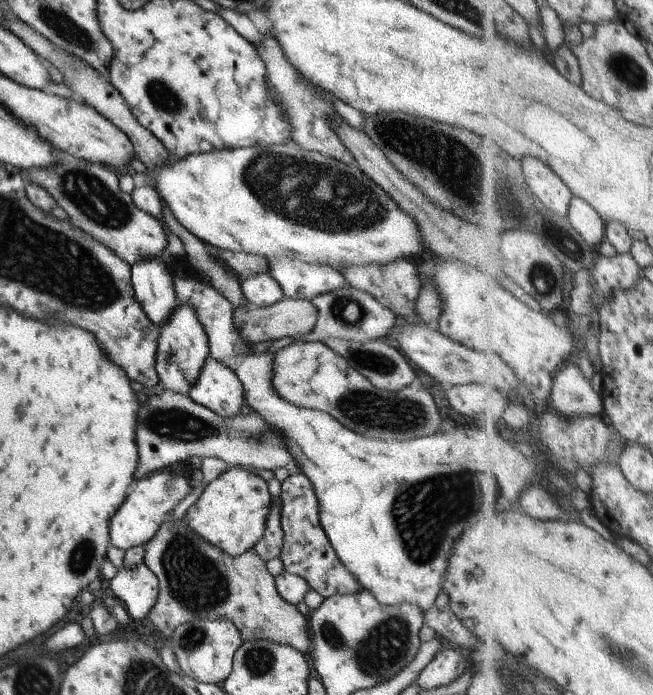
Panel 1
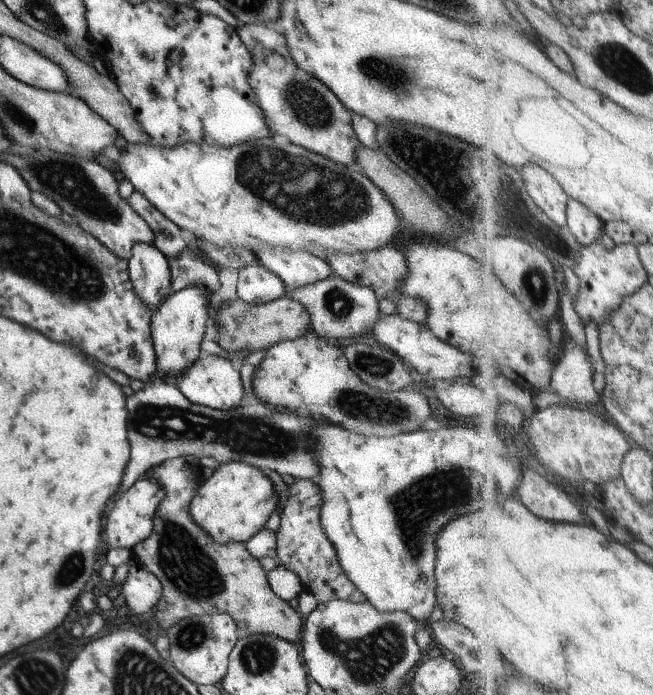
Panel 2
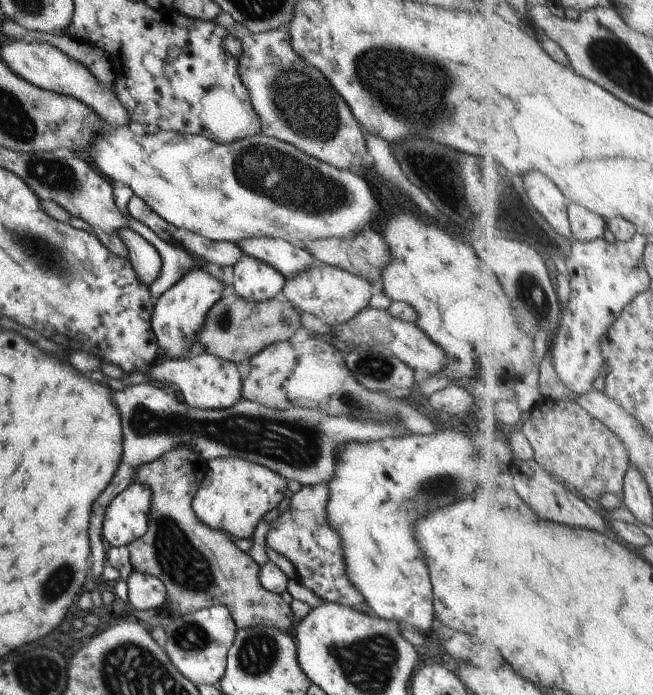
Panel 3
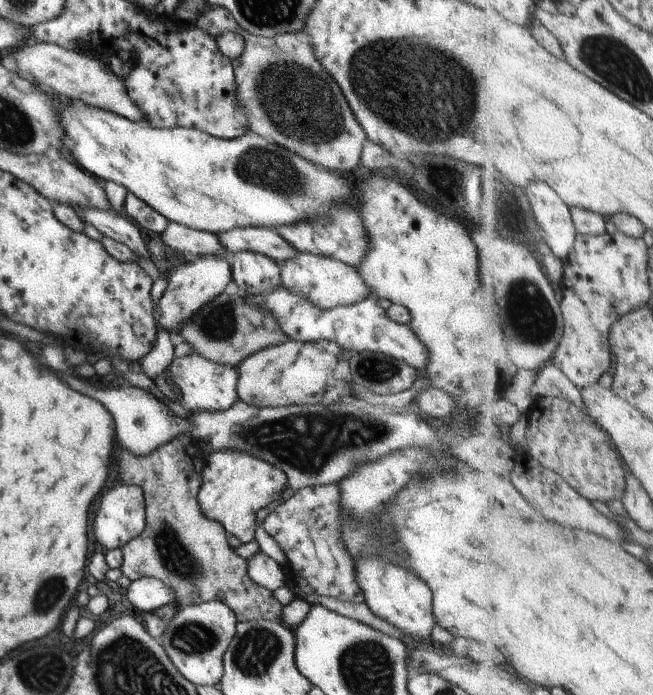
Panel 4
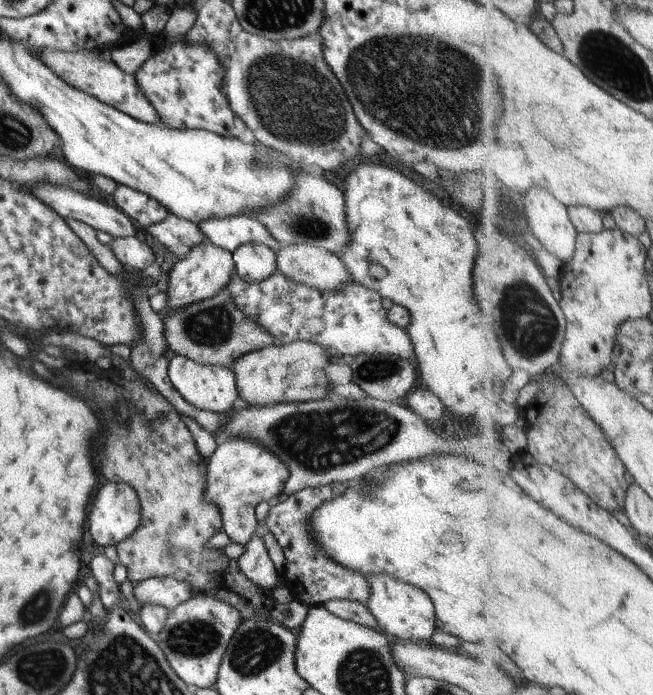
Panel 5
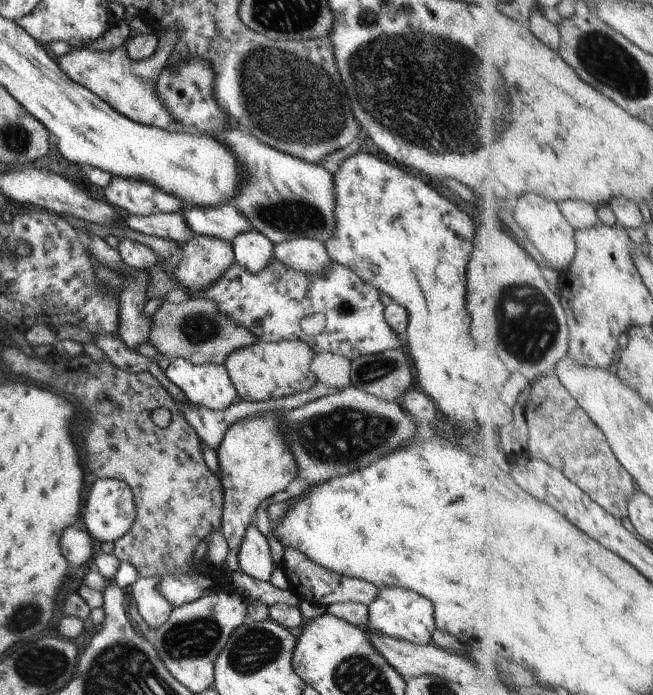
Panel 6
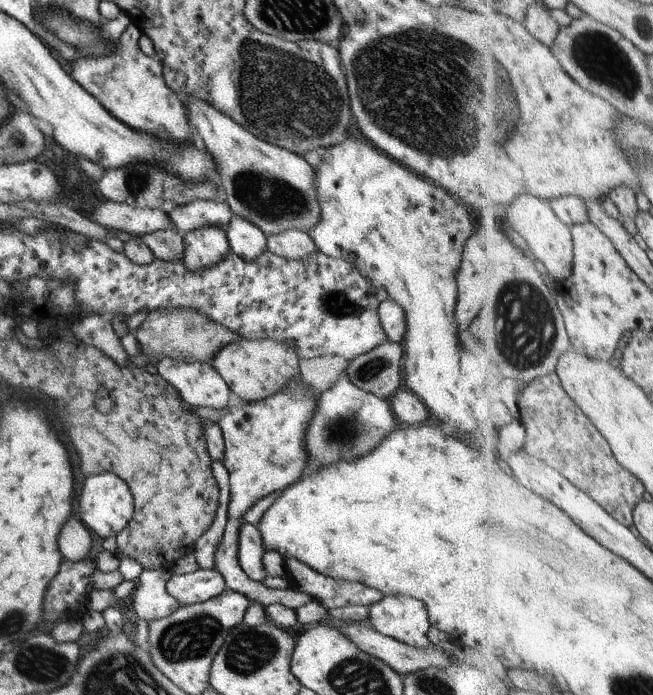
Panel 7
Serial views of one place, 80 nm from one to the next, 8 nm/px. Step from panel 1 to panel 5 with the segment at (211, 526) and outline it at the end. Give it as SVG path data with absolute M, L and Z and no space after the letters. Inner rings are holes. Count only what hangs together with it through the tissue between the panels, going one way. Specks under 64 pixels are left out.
M227 437L217 442L216 449L206 459L204 499L216 505L222 522L222 532L231 542L244 545L259 532L255 521L255 506L282 494L289 476L285 464L269 451L242 437Z

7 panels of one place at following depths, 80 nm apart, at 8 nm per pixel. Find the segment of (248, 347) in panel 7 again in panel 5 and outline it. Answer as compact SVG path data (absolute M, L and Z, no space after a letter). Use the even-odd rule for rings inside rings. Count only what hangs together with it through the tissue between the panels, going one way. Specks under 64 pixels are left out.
M311 341L267 345L236 358L230 368L234 374L238 401L249 407L277 403L302 403L332 396L324 367L331 360L328 350Z

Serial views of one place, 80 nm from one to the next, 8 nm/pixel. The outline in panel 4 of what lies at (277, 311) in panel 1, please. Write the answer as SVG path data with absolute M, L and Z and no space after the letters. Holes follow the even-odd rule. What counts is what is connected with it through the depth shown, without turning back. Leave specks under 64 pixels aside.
M229 281L221 294L204 304L180 328L175 340L188 342L193 347L193 353L203 356L204 359L237 368L244 358L254 352L288 339L276 318L267 309L250 305L244 298L245 295L239 292L236 284Z

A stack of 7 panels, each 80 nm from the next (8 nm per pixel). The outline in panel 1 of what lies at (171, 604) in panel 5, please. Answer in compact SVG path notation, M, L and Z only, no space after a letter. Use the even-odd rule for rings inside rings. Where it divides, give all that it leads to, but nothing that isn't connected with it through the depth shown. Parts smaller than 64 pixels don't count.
M143 563L119 567L110 578L109 594L124 605L124 613L131 619L143 619L155 604L158 580Z

